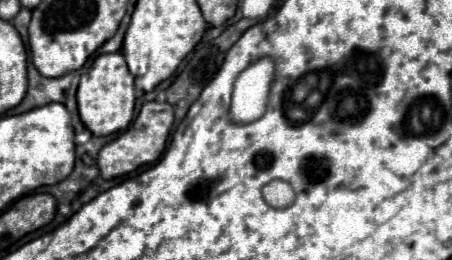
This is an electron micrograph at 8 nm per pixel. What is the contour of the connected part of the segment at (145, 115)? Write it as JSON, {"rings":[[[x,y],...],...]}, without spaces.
{"rings":[[[146,102],[140,108],[140,114],[132,122],[132,126],[126,132],[122,132],[116,140],[108,142],[100,150],[100,154],[98,154],[100,176],[104,180],[112,180],[112,178],[130,174],[130,172],[138,170],[144,164],[154,164],[162,156],[162,152],[166,148],[166,140],[170,136],[173,123],[174,110],[168,102]]]}

